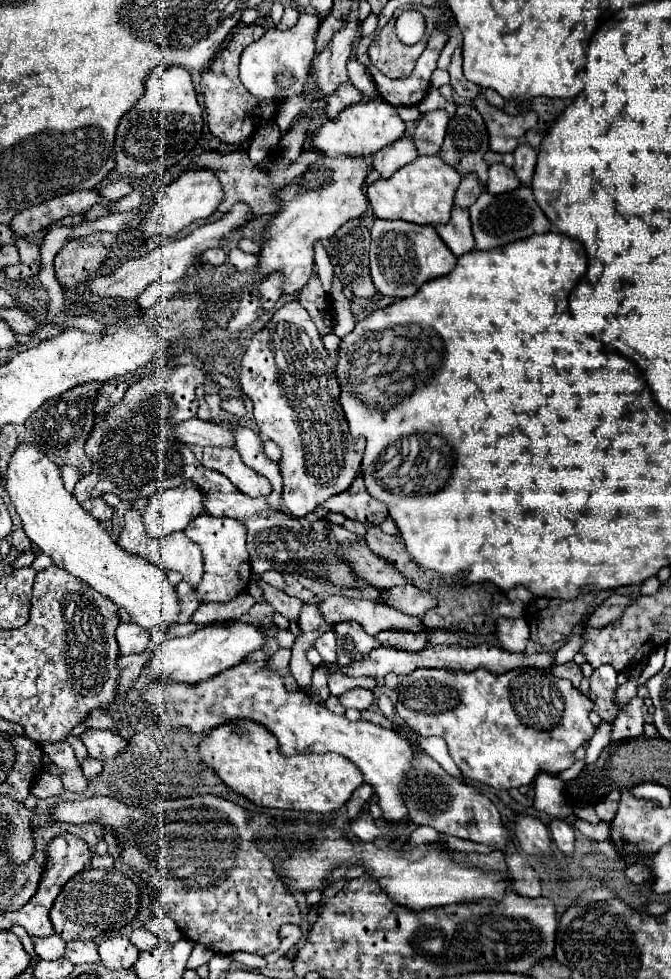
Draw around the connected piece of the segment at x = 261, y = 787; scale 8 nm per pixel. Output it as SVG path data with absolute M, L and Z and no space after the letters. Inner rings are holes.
M237 718L205 734L197 746L199 758L227 784L233 792L245 796L257 806L303 810L331 814L339 810L363 782L359 768L339 754L293 754L283 756L279 742L259 722Z

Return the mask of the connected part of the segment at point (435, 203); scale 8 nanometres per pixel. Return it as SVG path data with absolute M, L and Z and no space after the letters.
M417 156L411 164L399 168L391 178L381 178L367 188L367 200L377 218L407 220L413 224L445 224L451 220L451 208L461 174L449 168L439 156Z

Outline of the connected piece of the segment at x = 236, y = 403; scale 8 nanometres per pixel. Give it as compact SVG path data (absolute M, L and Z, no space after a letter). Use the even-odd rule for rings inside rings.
M225 400L225 402L221 402L221 408L225 408L227 412L231 412L231 414L235 414L239 418L245 416L245 404L243 404L243 400Z

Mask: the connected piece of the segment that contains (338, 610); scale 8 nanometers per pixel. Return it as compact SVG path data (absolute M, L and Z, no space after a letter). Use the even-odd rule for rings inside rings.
M341 594L329 596L319 604L325 620L337 624L341 620L355 620L359 622L367 634L379 634L381 630L399 630L399 632L413 632L413 634L429 634L429 628L417 618L397 612L383 602L371 602L365 598L347 598Z

